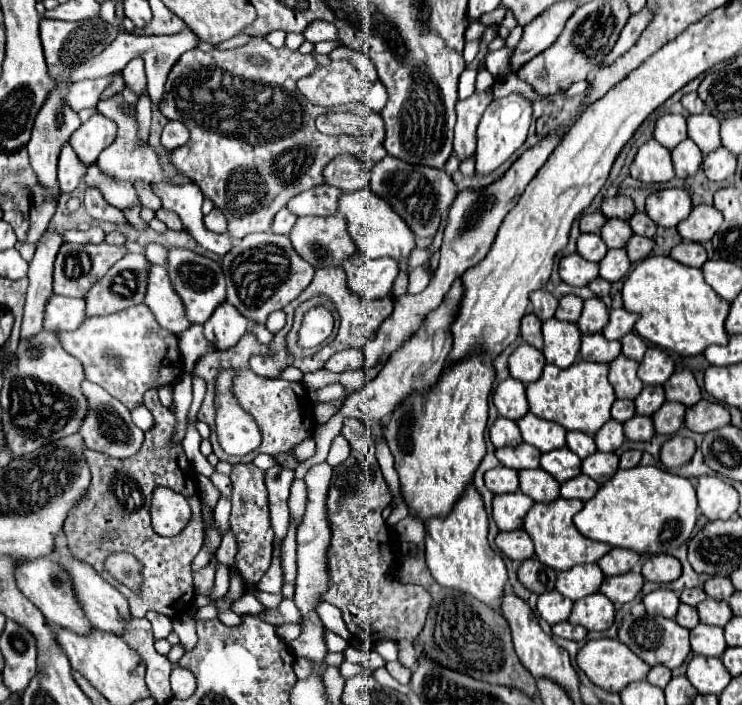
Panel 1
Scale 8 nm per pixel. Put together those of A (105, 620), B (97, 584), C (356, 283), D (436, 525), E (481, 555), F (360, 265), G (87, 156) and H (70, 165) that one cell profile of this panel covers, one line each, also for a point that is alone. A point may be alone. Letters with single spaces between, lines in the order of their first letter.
A B
C F
D E
G
H

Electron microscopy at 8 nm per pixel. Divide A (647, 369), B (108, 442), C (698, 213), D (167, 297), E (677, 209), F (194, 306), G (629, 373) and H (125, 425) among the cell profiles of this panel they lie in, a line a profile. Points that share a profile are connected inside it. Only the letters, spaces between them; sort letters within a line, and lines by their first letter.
A
B H
C
D
E
F
G

